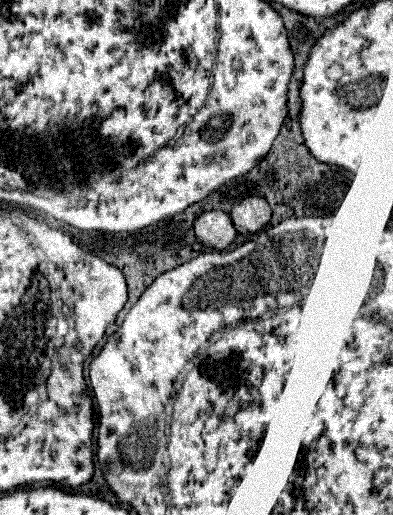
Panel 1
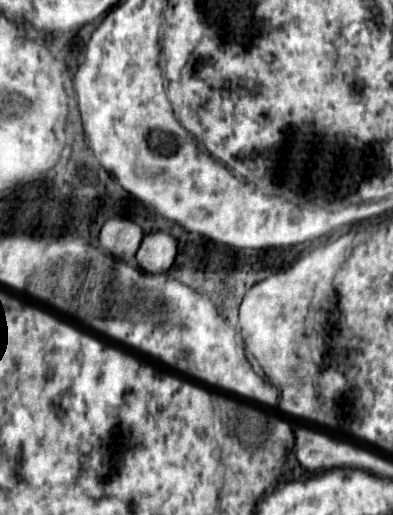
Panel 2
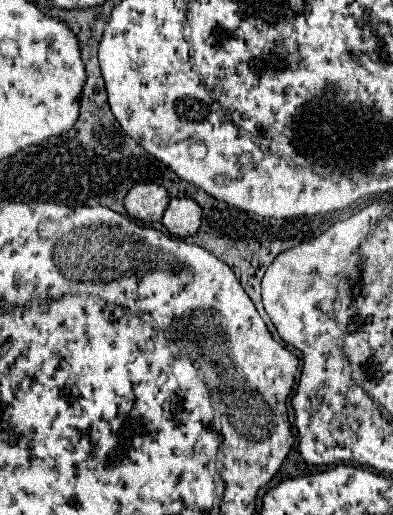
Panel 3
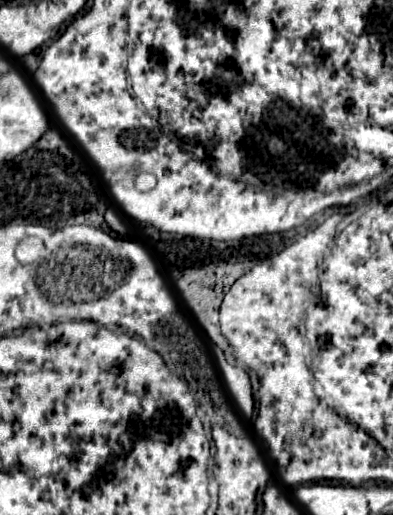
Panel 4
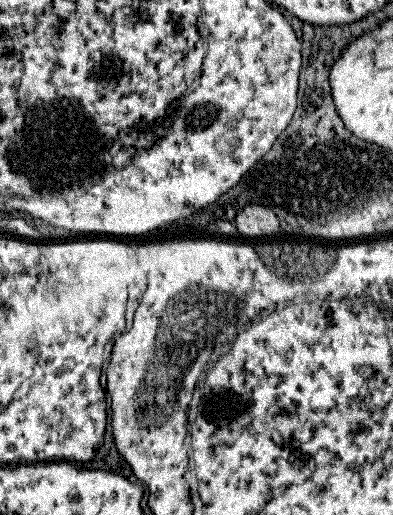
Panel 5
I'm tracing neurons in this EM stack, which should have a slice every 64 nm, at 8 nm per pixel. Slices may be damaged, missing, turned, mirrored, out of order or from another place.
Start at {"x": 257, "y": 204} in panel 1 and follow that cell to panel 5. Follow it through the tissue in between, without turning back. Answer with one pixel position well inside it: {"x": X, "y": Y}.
{"x": 258, "y": 226}

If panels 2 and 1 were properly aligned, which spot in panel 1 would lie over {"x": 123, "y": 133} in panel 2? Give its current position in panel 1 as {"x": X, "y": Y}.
{"x": 251, "y": 117}

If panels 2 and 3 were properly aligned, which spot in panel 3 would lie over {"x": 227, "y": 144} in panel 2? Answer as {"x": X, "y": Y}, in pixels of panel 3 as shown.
{"x": 252, "y": 116}

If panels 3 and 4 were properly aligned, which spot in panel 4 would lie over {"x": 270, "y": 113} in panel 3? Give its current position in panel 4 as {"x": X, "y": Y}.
{"x": 217, "y": 135}

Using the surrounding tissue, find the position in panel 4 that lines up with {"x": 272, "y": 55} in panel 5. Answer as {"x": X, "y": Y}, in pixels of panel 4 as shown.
{"x": 59, "y": 92}

